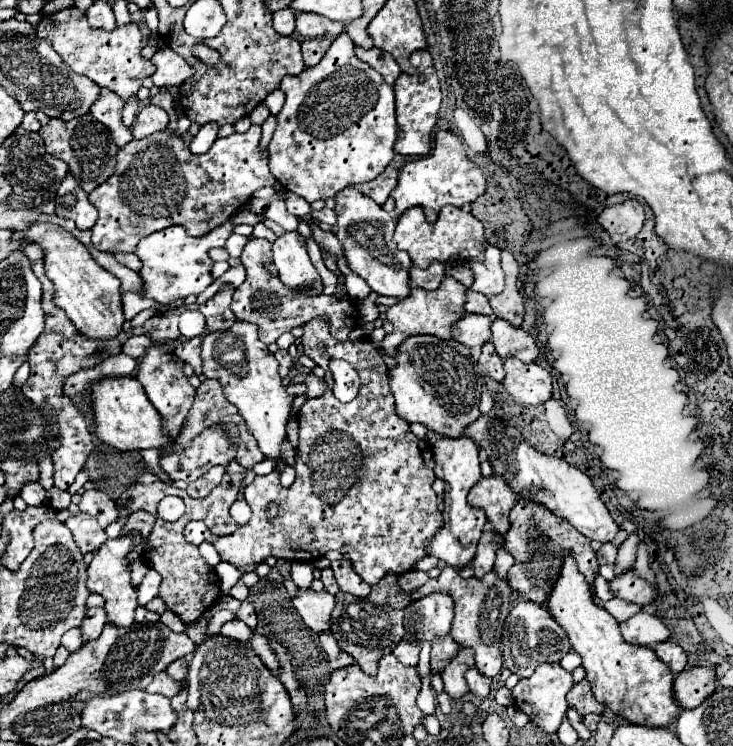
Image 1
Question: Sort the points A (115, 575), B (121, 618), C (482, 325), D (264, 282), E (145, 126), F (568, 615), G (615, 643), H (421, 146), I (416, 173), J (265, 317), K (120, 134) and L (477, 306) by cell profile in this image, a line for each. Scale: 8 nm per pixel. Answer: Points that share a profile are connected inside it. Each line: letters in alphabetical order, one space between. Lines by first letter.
A B
C
D J
E
F G
H
I
K
L

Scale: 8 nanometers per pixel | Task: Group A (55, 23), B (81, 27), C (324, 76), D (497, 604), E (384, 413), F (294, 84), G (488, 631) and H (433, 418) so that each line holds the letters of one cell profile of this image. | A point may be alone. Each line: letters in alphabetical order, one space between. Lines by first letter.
A B
C F
D G
E
H

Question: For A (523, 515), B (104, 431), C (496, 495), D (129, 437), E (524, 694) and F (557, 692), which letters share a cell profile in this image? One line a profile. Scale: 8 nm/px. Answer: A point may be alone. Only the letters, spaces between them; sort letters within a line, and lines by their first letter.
A
B D
C
E F

